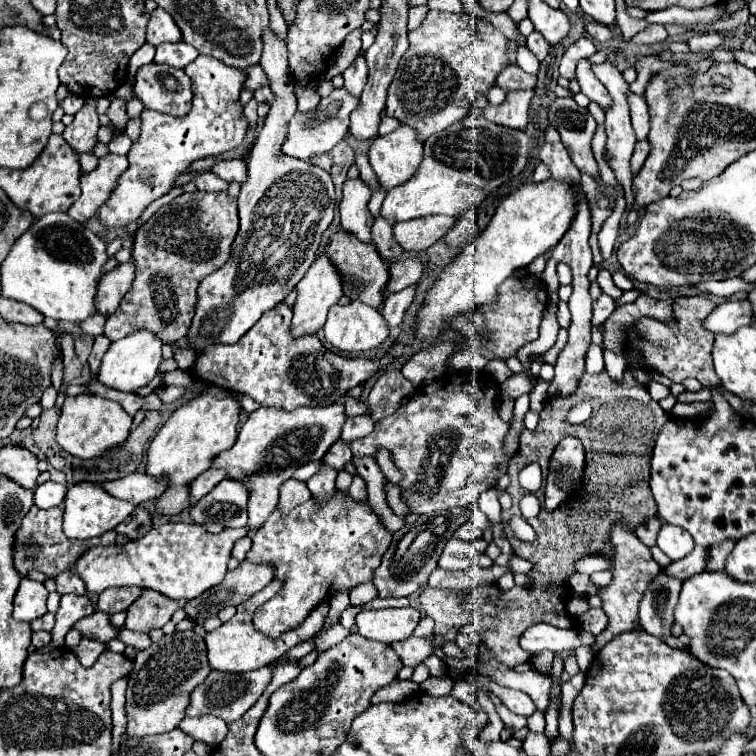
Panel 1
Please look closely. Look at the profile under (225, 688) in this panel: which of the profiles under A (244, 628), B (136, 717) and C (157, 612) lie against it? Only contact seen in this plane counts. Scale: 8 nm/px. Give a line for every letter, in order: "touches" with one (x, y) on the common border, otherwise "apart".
A: touches (241, 673)
B: touches (191, 693)
C: apart

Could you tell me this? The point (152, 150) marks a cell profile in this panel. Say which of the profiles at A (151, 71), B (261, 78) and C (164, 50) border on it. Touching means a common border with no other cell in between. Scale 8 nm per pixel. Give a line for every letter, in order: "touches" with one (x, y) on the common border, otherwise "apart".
A: touches (191, 100)
B: touches (244, 78)
C: touches (192, 60)

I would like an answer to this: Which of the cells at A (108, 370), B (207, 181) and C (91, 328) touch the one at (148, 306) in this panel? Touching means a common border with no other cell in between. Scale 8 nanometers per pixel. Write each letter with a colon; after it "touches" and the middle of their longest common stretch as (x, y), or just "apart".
A: touches (138, 330)
B: touches (211, 192)
C: touches (104, 324)

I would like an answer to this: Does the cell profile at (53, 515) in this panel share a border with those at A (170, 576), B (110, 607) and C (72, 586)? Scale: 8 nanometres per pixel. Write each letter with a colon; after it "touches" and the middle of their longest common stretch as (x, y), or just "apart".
A: touches (87, 549)
B: apart
C: touches (60, 572)

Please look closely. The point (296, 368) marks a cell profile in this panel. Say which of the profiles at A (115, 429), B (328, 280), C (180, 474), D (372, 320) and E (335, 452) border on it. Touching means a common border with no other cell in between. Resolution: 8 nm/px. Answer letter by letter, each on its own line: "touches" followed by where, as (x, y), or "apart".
A: apart
B: touches (290, 330)
C: touches (224, 388)
D: touches (346, 355)
E: apart

